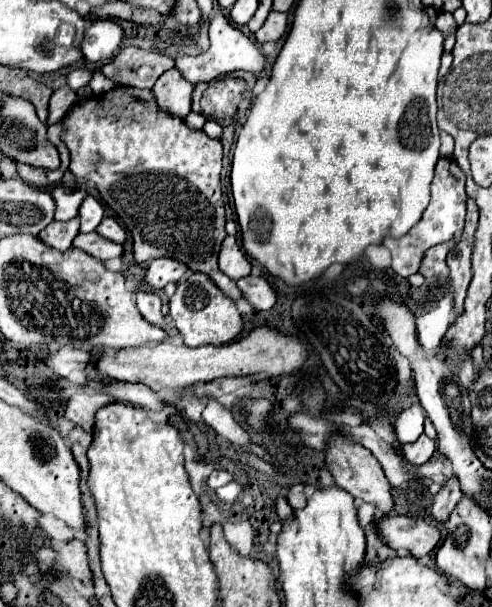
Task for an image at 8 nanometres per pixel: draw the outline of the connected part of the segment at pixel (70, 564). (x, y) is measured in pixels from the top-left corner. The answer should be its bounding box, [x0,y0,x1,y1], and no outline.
[51,541,91,583]

